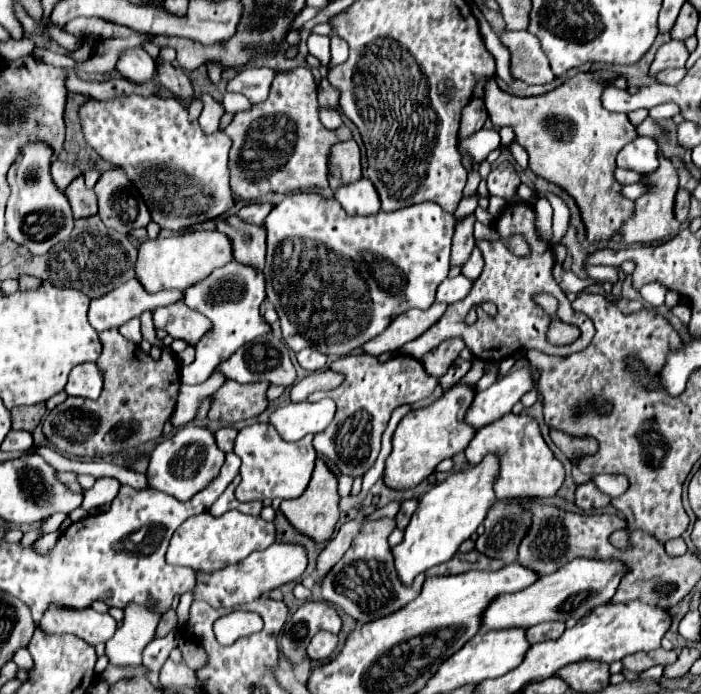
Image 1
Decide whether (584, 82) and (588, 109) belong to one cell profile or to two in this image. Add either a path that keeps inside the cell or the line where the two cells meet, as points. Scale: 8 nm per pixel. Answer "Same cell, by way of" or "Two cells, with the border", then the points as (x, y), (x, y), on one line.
Same cell, by way of (586, 96)

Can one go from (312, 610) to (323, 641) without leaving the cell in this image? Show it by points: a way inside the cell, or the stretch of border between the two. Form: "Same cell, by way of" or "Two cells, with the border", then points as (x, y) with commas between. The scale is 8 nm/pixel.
Two cells, with the border (309, 661), (307, 649), (310, 643), (310, 638), (313, 638), (319, 631), (322, 630), (338, 634)

